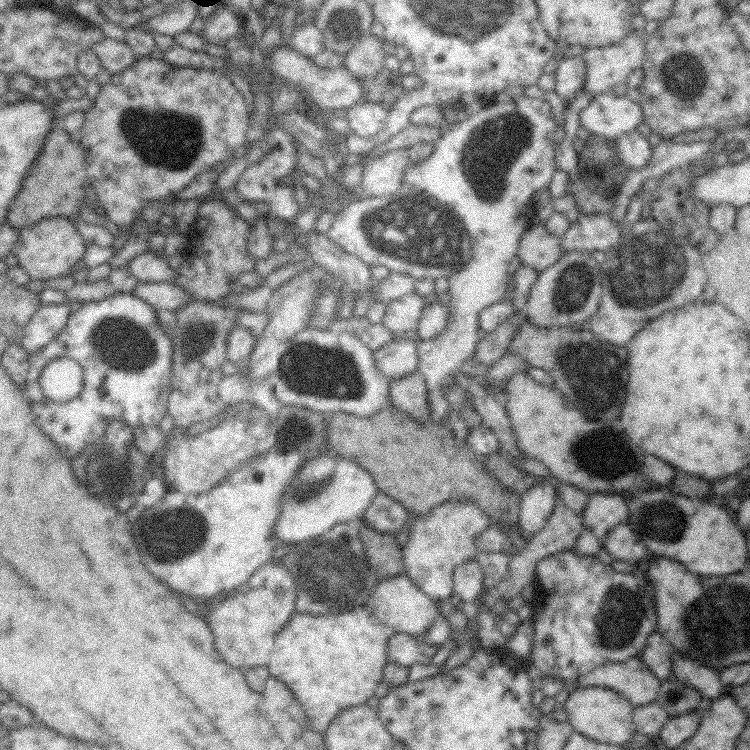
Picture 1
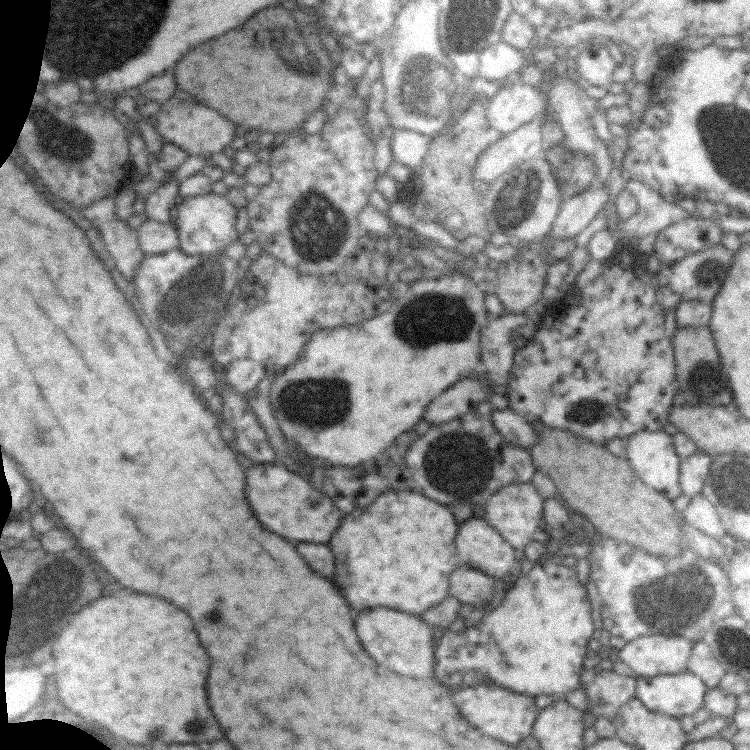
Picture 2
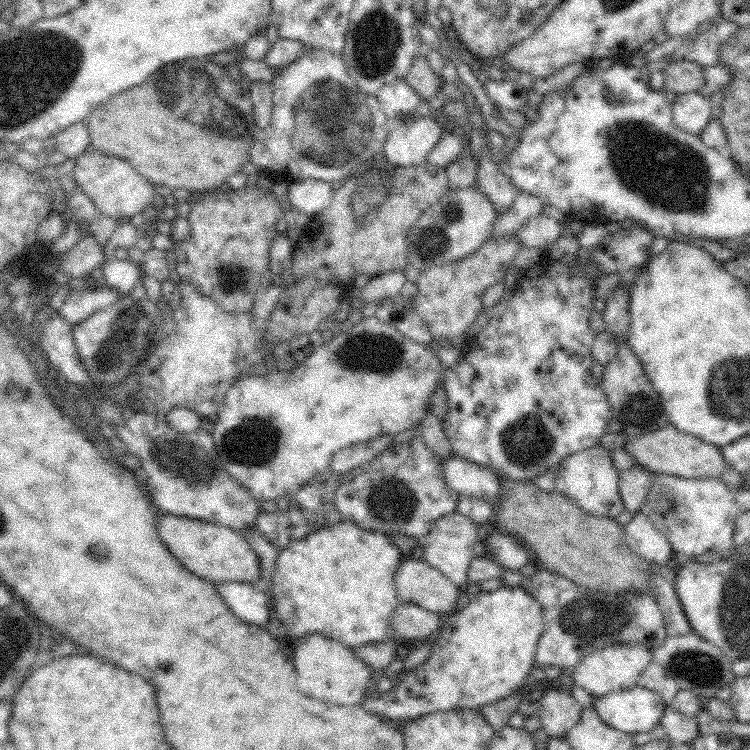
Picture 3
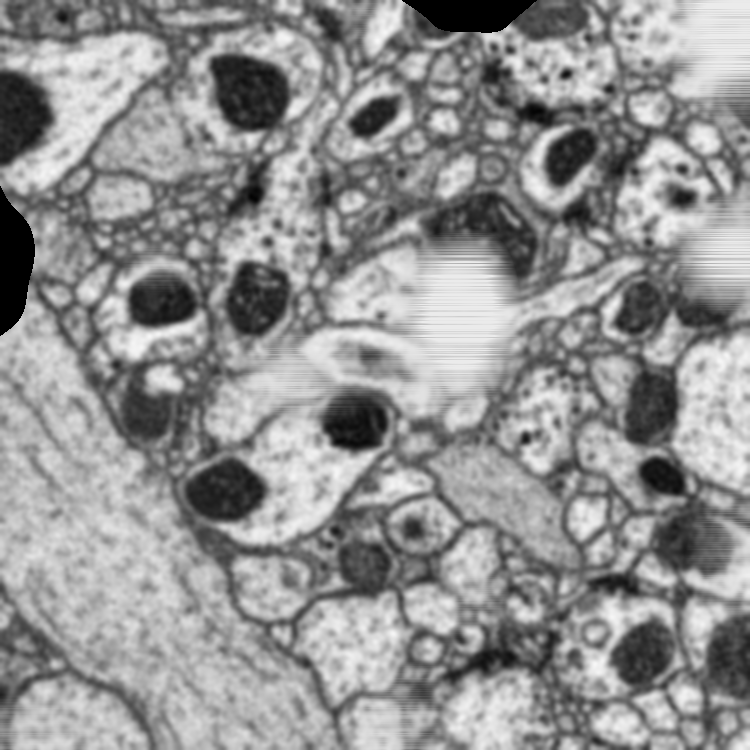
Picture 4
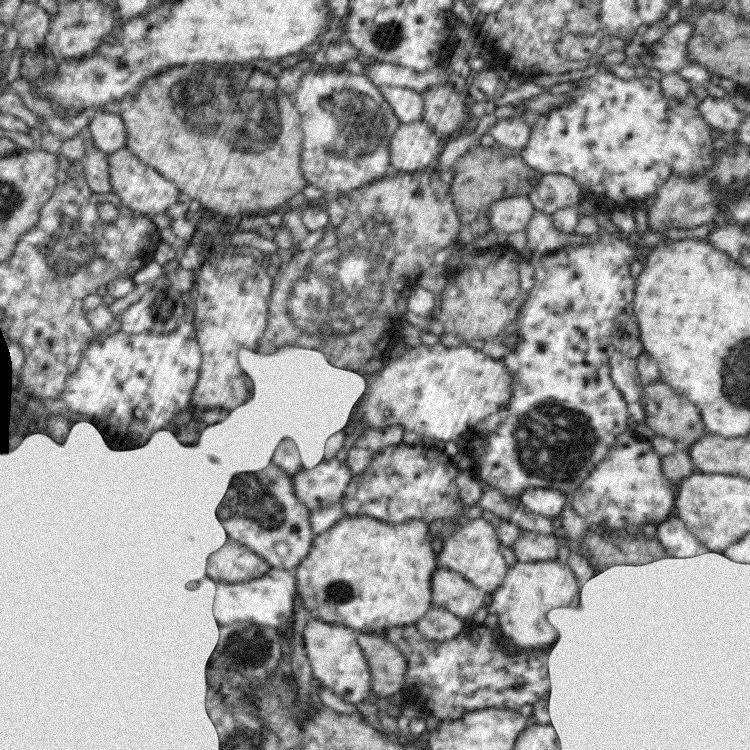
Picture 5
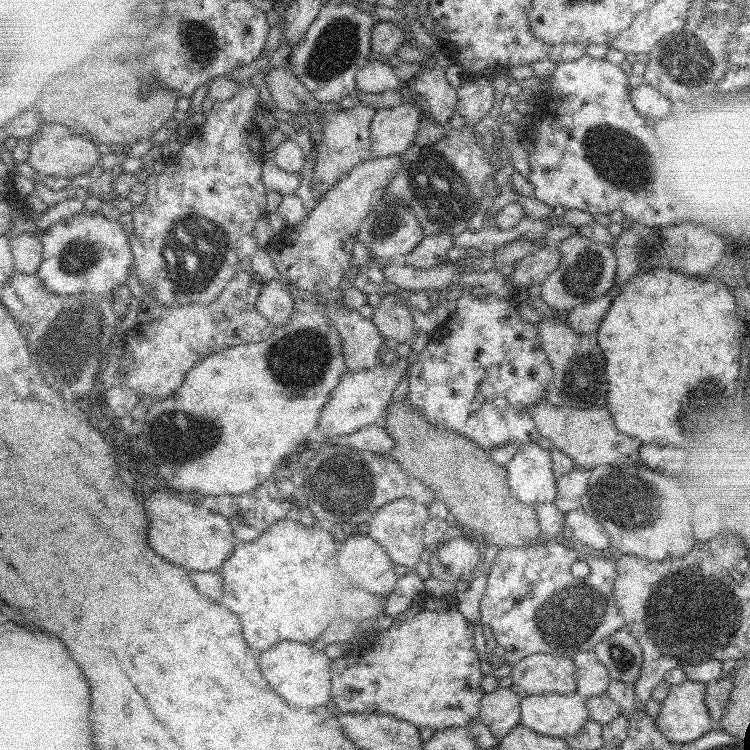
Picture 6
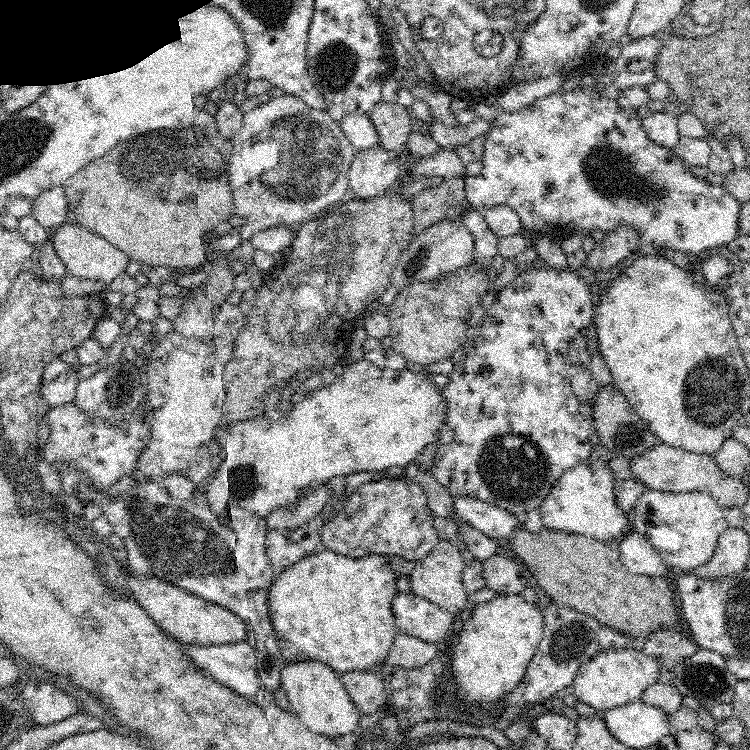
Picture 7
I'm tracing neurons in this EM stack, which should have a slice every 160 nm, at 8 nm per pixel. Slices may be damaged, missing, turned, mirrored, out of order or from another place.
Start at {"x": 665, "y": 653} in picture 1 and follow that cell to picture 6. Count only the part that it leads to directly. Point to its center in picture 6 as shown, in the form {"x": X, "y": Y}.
{"x": 623, "y": 656}

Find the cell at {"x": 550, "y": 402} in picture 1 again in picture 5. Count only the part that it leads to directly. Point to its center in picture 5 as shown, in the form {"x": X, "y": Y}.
{"x": 740, "y": 456}

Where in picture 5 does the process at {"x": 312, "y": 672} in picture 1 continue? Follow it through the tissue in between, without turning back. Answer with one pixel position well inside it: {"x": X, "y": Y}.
{"x": 367, "y": 574}

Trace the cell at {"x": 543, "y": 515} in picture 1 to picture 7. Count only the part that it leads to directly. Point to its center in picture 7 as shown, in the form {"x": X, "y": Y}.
{"x": 584, "y": 504}

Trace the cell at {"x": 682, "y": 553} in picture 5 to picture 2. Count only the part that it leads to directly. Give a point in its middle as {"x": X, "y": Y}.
{"x": 700, "y": 514}

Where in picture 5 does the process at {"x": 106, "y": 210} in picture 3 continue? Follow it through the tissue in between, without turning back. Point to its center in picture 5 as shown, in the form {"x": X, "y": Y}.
{"x": 142, "y": 188}

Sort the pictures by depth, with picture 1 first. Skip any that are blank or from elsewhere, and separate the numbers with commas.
1, 4, 6, 2, 3, 7, 5

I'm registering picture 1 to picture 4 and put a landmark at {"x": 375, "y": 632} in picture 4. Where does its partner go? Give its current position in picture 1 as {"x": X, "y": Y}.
{"x": 351, "y": 639}

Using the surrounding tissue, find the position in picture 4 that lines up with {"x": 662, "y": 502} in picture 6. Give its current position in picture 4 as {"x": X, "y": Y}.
{"x": 733, "y": 547}

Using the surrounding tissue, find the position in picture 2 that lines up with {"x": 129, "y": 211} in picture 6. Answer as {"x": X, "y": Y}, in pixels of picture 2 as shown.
{"x": 249, "y": 182}

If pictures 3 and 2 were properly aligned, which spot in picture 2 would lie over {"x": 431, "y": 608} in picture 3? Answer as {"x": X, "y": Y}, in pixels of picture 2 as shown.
{"x": 492, "y": 577}

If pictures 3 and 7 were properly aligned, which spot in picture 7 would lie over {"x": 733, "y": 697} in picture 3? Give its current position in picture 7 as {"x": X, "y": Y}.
{"x": 729, "y": 705}

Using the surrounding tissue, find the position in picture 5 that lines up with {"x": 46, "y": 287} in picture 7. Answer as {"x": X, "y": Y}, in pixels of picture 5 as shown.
{"x": 86, "y": 216}

